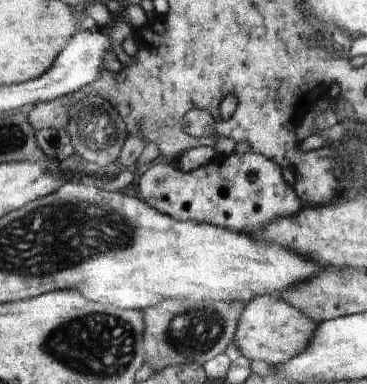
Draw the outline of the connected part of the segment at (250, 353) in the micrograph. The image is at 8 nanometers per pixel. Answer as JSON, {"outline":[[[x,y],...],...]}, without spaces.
{"outline":[[[260,295],[245,304],[233,342],[240,348],[242,355],[251,361],[264,360],[268,364],[279,365],[302,354],[310,346],[316,330],[318,322],[308,318],[302,310],[290,306],[290,302],[279,295]]]}

